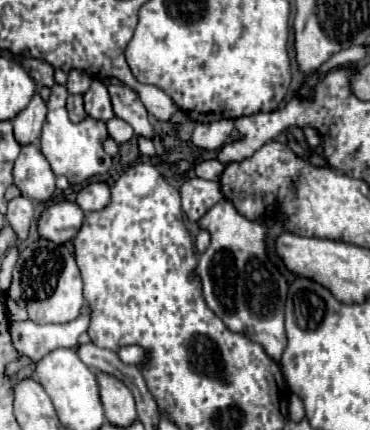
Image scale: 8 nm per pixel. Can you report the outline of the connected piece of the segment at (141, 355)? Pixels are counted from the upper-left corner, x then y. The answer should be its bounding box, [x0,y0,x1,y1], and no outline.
[119,346,145,364]

